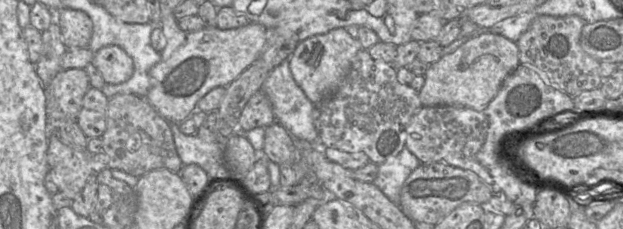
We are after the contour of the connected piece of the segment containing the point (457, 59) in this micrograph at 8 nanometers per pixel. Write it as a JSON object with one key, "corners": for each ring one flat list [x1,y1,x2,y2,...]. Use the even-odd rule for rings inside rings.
{"corners":[[483,33,465,42,455,52,444,55,429,65,424,75,425,83,419,92,421,104,424,107,455,106,482,111,496,97,507,76,519,65,519,49,515,42,499,34]]}

